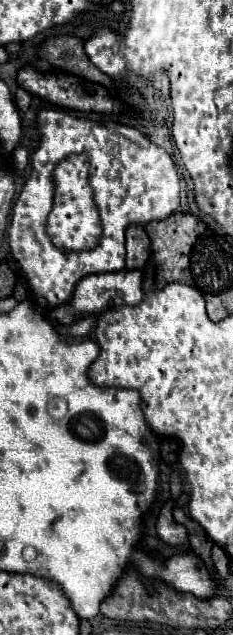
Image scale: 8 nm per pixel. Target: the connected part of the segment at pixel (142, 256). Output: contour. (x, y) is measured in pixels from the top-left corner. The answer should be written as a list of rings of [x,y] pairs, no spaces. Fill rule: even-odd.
[[[142,225],[126,229],[126,269],[142,269],[150,257],[150,239]]]

